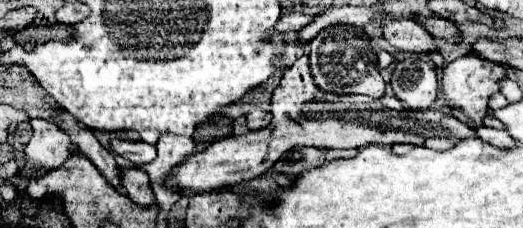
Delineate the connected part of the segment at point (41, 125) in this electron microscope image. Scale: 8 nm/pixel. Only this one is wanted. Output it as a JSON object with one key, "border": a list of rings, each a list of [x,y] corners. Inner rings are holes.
{"border":[[[35,119],[35,133],[25,147],[27,165],[21,173],[29,177],[37,167],[45,167],[51,171],[59,169],[72,153],[79,153],[79,149],[71,143],[65,131],[61,131],[53,121]]]}

